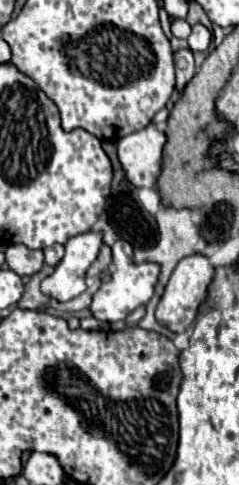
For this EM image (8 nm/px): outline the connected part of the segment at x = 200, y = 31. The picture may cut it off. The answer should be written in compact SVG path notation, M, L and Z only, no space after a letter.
M195 24L191 28L191 34L189 34L187 42L189 42L189 48L193 52L197 52L197 50L205 52L209 48L209 42L211 42L211 32L203 24Z

